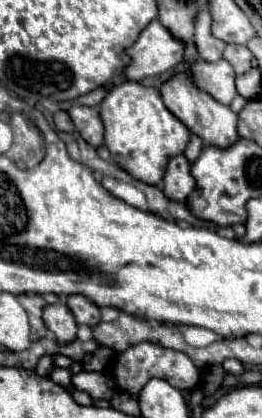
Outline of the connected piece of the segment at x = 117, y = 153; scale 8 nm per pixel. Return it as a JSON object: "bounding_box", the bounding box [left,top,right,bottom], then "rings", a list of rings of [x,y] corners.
{"bounding_box":[98,81,188,185],"rings":[[[124,81],[110,89],[110,93],[100,101],[98,111],[106,127],[104,143],[116,165],[148,185],[160,183],[168,161],[174,155],[184,153],[188,145],[188,127],[164,107],[160,91],[154,87],[146,87],[138,81]]]}

